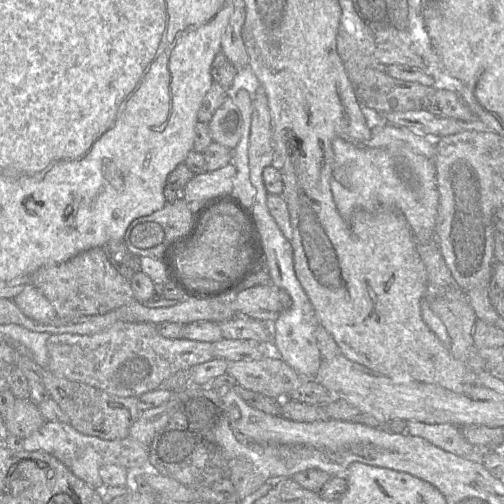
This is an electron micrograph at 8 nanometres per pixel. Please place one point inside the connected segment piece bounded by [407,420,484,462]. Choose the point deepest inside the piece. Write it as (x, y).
(448, 437)

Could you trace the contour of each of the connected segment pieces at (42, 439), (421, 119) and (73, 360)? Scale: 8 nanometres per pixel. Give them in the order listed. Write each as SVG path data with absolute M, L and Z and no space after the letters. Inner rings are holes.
M46 421L44 425L32 435L24 439L25 451L43 451L61 461L75 476L85 481L91 487L101 491L104 489L100 477L100 468L104 465L118 465L126 469L145 469L148 462L148 446L131 437L119 440L103 440L78 432L70 424Z
M426 109L379 113L379 116L390 124L410 127L421 136L433 134L443 137L466 130L489 130L484 123L468 124L462 120L435 115Z
M117 321L109 328L95 334L52 334L47 340L50 357L45 367L60 378L82 382L119 397L139 397L140 395L159 388L164 381L180 370L215 358L213 343L189 339L170 339L161 336L156 324L129 323Z

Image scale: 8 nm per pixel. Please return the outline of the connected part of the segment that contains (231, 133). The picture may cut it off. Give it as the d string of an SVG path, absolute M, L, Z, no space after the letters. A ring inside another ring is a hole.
M229 96L208 123L213 142L230 150L238 145L243 132L243 118L235 100Z

